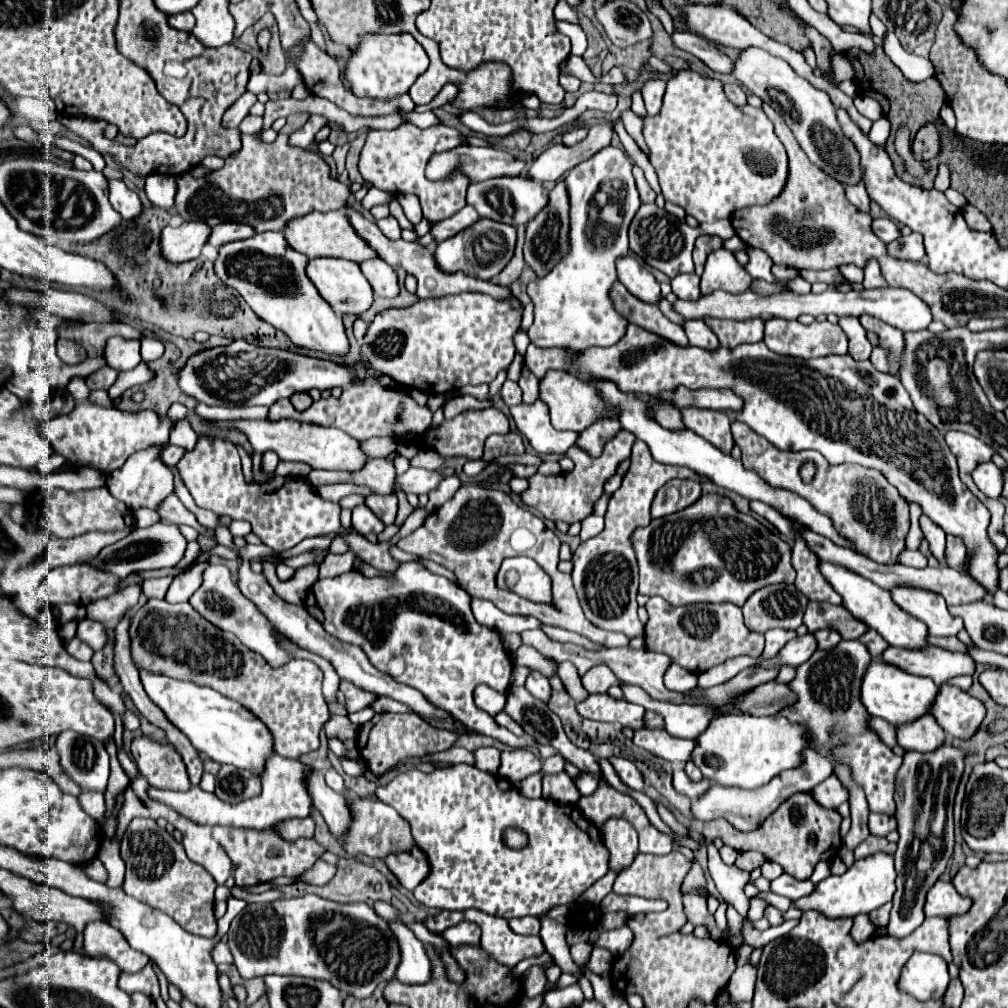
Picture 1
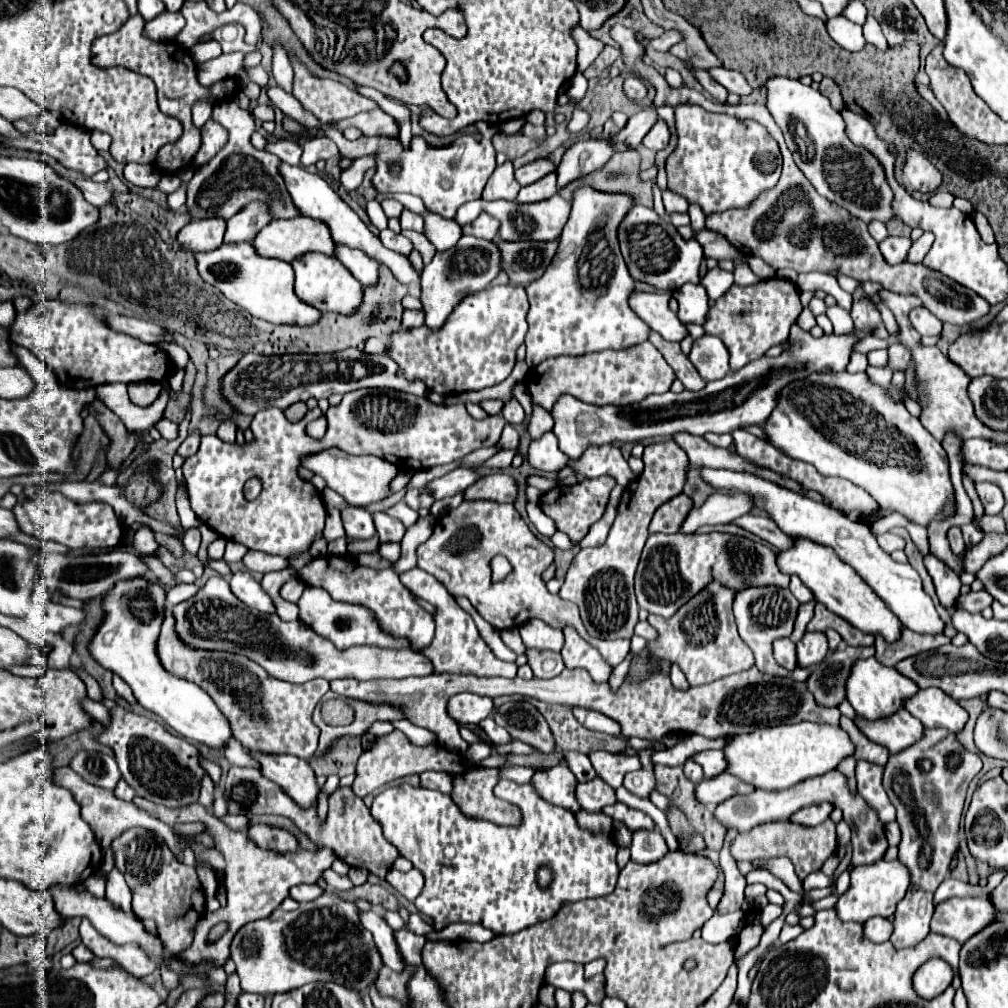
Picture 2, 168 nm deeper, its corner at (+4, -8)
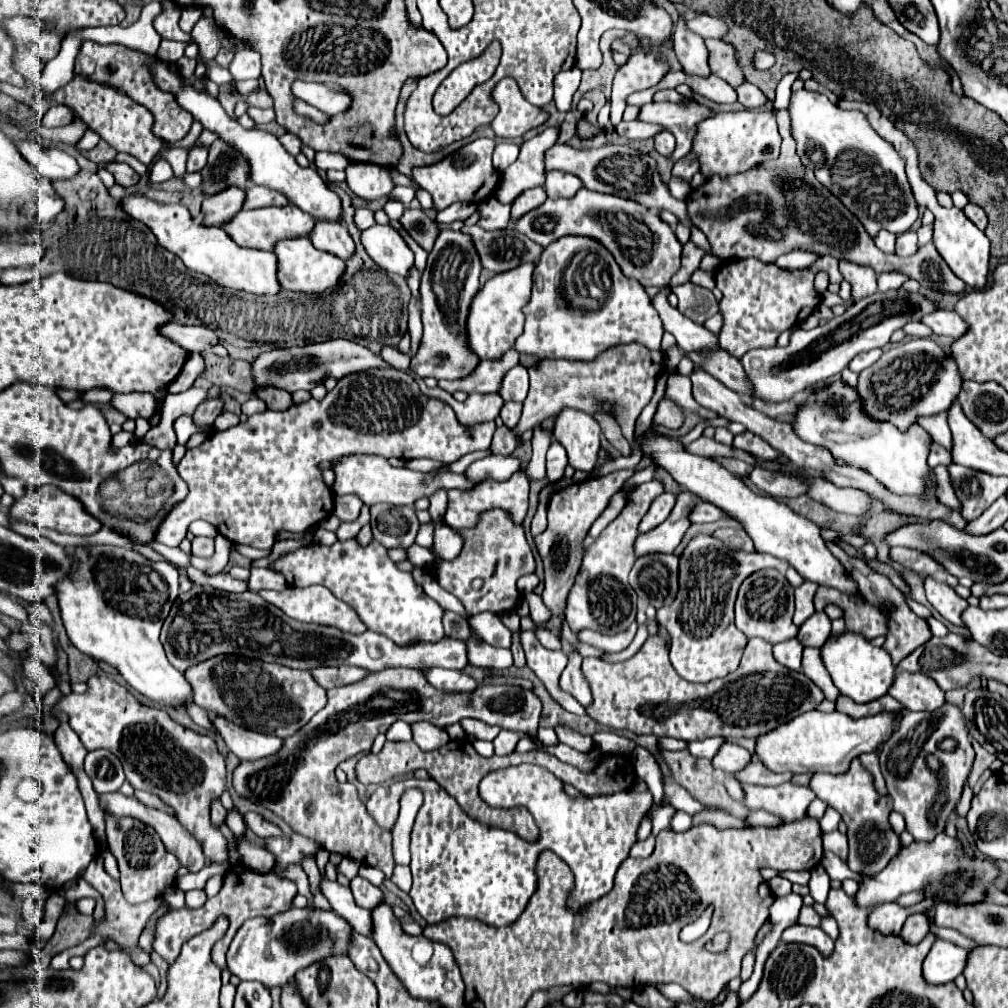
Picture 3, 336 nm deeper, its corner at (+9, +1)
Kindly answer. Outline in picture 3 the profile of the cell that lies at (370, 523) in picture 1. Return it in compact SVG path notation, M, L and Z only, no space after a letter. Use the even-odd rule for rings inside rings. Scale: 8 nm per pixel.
M337 497L335 499L335 515L341 519L341 521L355 521L359 517L359 511L363 507L363 501L359 501L359 497Z

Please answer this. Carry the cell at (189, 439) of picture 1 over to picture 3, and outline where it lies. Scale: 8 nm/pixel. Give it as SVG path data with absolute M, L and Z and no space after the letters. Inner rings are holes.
M115 393L109 401L111 407L115 407L117 411L121 411L125 417L129 417L122 429L133 433L135 430L135 421L137 417L149 419L151 415L155 415L155 399L149 393Z

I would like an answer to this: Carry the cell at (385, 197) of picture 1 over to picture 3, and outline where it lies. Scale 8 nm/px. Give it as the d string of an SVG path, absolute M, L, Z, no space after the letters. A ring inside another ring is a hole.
M397 187L393 191L393 195L395 195L395 199L399 199L407 207L415 199L415 189L413 187Z

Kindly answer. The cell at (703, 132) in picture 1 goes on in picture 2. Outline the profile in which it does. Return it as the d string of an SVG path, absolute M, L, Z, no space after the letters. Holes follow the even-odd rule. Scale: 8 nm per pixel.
M698 104L674 106L678 146L666 158L668 190L698 204L702 212L718 214L730 208L748 208L764 190L776 186L782 170L782 156L776 140L754 120L738 120L714 114Z

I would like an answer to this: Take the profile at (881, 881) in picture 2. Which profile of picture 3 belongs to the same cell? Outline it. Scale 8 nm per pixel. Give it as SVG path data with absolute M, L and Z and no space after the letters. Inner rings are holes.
M939 833L933 841L917 841L905 847L877 877L863 877L863 885L855 895L857 905L871 909L879 903L895 901L903 893L923 891L923 899L933 899L935 903L951 901L955 905L973 905L987 899L989 887L1001 875L993 861L977 859L969 855L957 837L947 837Z

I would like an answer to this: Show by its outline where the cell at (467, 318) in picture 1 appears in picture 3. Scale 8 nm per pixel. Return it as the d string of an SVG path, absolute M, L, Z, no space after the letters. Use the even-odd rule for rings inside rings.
M523 263L515 269L495 275L485 283L485 287L475 295L467 319L467 333L469 333L469 347L481 359L499 359L505 351L509 351L515 339L523 333L523 307L529 301L531 287L533 287L533 263Z

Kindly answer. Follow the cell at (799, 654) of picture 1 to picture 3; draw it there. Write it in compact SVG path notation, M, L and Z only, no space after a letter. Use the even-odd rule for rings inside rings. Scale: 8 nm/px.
M817 611L803 623L797 639L805 647L821 647L827 641L829 633L831 633L831 619L827 617L825 611Z

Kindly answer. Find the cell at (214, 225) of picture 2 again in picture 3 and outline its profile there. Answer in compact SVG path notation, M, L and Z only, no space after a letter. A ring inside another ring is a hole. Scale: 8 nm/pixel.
M227 187L221 193L215 193L215 197L207 197L203 201L203 213L205 213L205 225L223 225L229 221L237 211L243 209L243 197L245 191L239 187Z

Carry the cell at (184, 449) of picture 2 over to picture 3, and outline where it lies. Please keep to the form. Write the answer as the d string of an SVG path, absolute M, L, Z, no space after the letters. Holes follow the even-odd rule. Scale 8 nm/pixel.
M209 399L205 403L201 403L193 415L195 425L213 425L213 421L219 417L219 413L223 411L223 399Z

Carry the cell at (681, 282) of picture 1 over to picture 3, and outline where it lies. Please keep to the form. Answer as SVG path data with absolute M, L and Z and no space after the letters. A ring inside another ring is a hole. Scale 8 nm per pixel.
M683 283L673 289L679 297L679 311L695 323L705 323L705 319L713 317L719 311L717 299L709 289L703 289L693 283Z

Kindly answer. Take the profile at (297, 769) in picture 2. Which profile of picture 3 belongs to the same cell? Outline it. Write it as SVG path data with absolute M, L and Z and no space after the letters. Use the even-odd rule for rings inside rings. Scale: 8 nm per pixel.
M209 715L211 725L215 725L215 731L225 739L227 747L241 759L241 761L255 761L261 757L269 757L277 753L283 745L283 739L271 737L265 733L255 733L251 729L243 729L239 725L231 725L231 721L225 721L225 717Z

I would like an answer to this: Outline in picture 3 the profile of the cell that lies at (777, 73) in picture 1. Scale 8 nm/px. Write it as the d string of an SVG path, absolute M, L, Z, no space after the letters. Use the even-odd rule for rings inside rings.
M801 89L793 93L789 113L803 165L813 169L815 177L841 199L841 203L863 223L871 239L875 239L879 229L895 235L911 229L919 217L919 209L905 175L905 161L895 153L889 141L883 141L883 137L871 129L861 111L843 111L825 95Z

